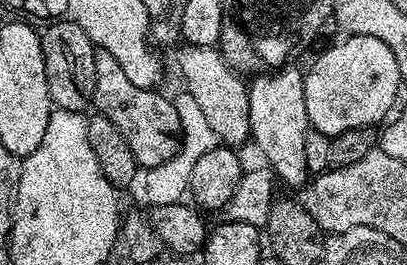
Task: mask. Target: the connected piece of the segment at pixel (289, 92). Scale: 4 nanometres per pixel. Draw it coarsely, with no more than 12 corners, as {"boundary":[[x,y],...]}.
{"boundary":[[304,69],[250,81],[250,139],[291,188],[308,183]]}

